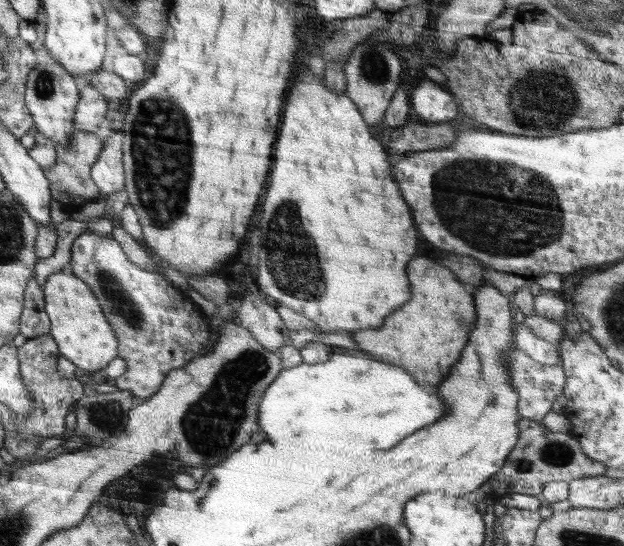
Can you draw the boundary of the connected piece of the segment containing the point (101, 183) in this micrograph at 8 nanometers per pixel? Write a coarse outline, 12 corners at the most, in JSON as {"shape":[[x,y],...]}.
{"shape":[[123,135],[107,136],[91,178],[101,195],[124,188]]}

